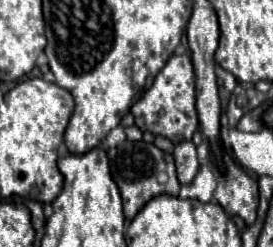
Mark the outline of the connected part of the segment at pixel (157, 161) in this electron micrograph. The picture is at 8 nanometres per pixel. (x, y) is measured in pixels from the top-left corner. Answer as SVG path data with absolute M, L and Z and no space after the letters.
M125 141L107 153L109 153L109 161L111 161L111 175L121 189L123 209L125 209L127 219L133 219L139 213L139 209L143 207L143 203L147 203L147 199L153 199L155 195L163 195L163 193L179 195L181 185L175 175L173 157L169 153L157 149L153 143Z

